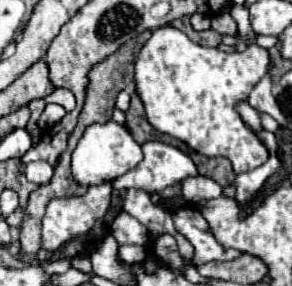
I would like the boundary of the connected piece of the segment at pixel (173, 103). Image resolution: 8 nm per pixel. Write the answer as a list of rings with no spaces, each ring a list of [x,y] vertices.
[[[165,25],[153,31],[151,39],[143,45],[137,61],[135,61],[135,91],[145,105],[147,121],[155,119],[159,123],[159,131],[167,133],[175,139],[185,141],[191,149],[207,157],[227,157],[233,163],[235,173],[251,171],[263,165],[269,157],[263,141],[253,133],[237,113],[237,103],[247,101],[251,89],[259,83],[259,79],[267,73],[269,53],[267,49],[251,43],[245,51],[221,51],[195,45],[185,33],[179,29]]]

